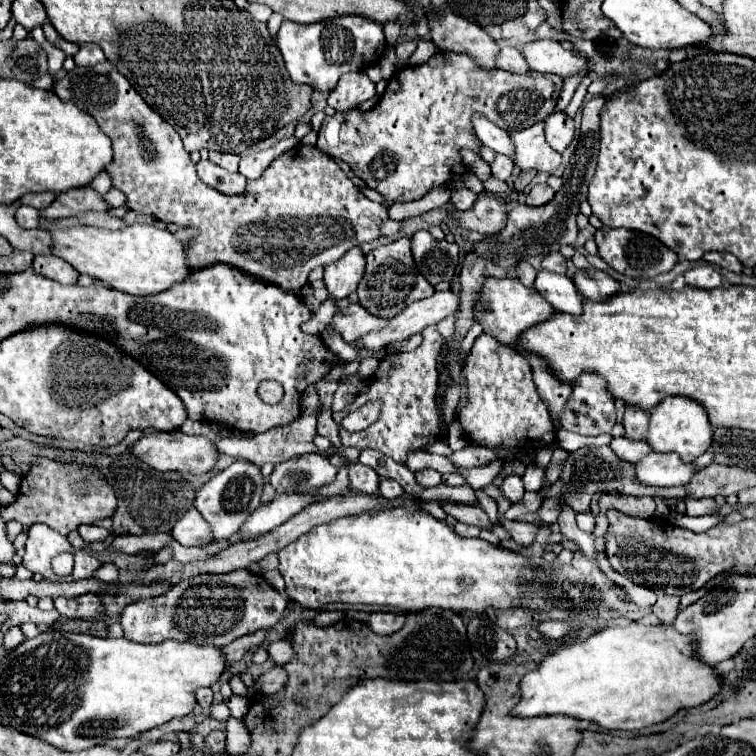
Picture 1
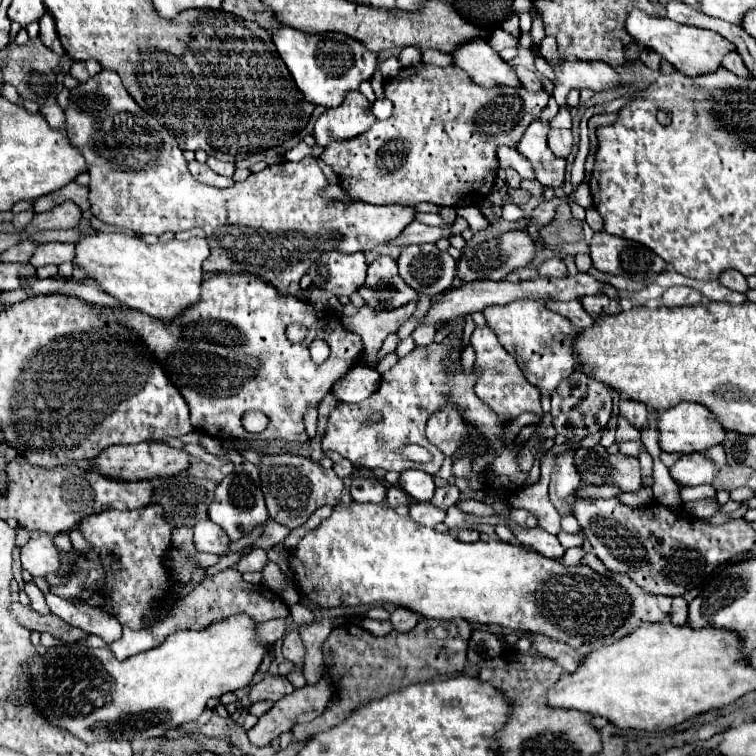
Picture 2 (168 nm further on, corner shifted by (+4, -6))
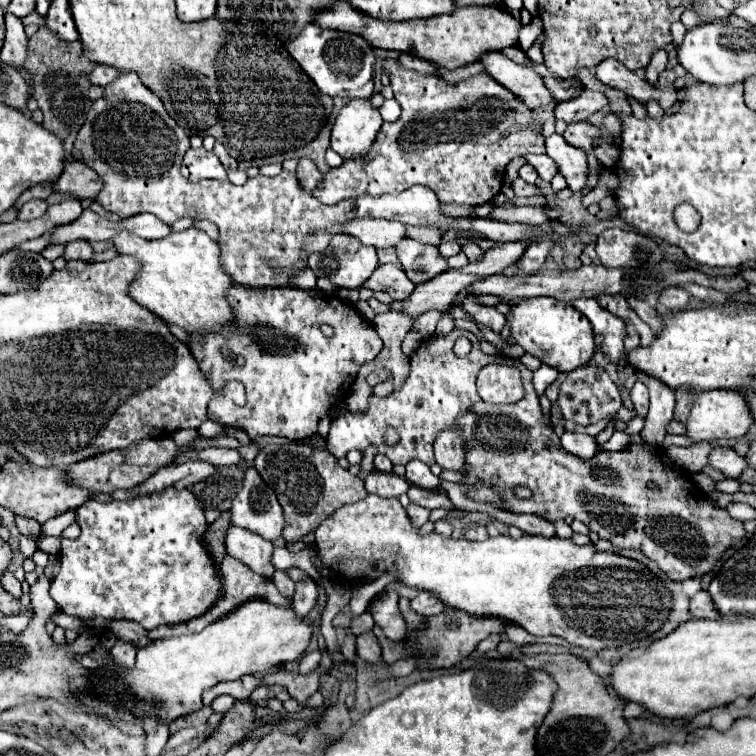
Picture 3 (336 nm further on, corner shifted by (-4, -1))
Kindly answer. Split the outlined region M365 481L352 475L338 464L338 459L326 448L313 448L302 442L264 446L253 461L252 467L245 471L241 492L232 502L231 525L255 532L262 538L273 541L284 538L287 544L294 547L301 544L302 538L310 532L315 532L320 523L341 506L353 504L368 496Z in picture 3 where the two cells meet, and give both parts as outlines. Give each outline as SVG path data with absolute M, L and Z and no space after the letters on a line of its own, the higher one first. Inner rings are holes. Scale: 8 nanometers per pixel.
M302 442L281 446L276 446L276 444L264 446L253 461L252 467L256 468L265 484L276 494L286 521L281 537L287 544L293 544L294 547L301 544L302 538L306 534L315 532L320 523L329 518L338 508L363 500L369 493L366 491L365 481L342 468L338 464L338 459L328 449L313 448Z
M254 467L245 471L241 492L236 495L229 512L231 525L255 532L268 541L280 538L286 524L276 494Z

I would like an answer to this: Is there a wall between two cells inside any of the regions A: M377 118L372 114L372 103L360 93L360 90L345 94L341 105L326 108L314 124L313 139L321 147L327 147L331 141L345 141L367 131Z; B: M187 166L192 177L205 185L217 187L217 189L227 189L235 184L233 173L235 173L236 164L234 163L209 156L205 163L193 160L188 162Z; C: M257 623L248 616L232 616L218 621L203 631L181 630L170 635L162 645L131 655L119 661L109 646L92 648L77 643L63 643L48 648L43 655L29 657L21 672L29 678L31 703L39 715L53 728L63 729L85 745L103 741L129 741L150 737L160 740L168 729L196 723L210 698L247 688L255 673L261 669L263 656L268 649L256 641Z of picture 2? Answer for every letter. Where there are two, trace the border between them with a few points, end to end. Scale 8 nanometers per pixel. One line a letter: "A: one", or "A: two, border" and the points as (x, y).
A: one
B: two, border (205, 163), (215, 172), (232, 178)
C: one

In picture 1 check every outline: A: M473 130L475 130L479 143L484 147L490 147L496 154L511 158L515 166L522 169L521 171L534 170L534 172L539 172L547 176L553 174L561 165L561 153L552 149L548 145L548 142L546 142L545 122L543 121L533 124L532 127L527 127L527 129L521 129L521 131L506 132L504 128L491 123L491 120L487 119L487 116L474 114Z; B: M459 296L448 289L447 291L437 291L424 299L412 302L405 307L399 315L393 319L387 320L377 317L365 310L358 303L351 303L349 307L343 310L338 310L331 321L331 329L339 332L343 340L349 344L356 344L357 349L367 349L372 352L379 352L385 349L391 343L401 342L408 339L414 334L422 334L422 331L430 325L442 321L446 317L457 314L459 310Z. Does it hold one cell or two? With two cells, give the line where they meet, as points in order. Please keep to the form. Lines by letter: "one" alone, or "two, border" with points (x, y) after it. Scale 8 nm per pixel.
A: two, border (509, 132), (509, 138), (513, 146), (512, 158)
B: two, border (389, 320), (388, 324), (384, 327), (364, 334), (357, 343)

